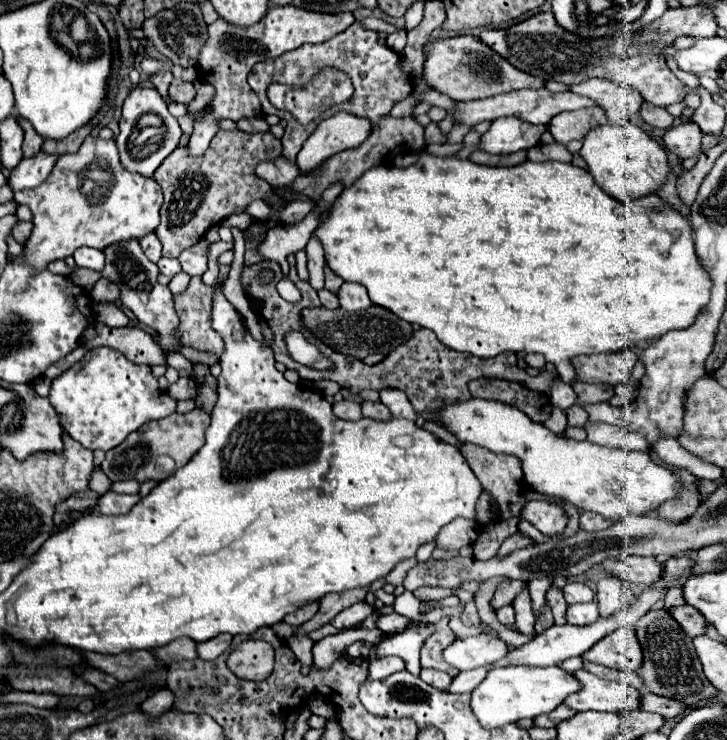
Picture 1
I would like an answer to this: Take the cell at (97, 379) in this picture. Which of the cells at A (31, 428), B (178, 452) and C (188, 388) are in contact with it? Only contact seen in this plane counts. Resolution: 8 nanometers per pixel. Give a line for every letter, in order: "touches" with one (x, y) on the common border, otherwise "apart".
A: touches (56, 412)
B: touches (138, 429)
C: touches (171, 396)

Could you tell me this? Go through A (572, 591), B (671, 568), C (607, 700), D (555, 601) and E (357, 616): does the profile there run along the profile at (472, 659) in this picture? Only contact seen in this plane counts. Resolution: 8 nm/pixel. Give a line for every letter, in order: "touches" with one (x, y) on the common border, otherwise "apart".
A: apart
B: touches (500, 659)
C: apart
D: apart
E: apart

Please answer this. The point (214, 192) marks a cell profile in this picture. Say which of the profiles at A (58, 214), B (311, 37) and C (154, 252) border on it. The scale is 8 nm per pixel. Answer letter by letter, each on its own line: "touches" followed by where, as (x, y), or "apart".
A: touches (161, 204)
B: touches (204, 151)
C: touches (160, 242)

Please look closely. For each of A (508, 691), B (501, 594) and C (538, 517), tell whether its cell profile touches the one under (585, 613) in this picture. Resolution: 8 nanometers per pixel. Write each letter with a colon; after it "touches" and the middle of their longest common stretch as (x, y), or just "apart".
A: apart
B: apart
C: apart

